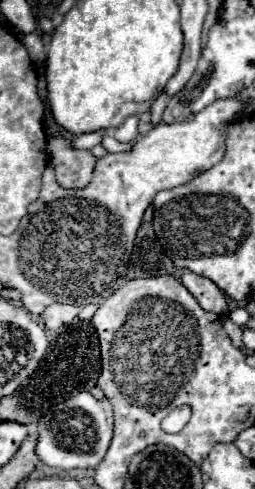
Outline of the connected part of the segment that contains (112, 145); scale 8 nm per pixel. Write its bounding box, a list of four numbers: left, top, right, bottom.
[103,132,133,152]

